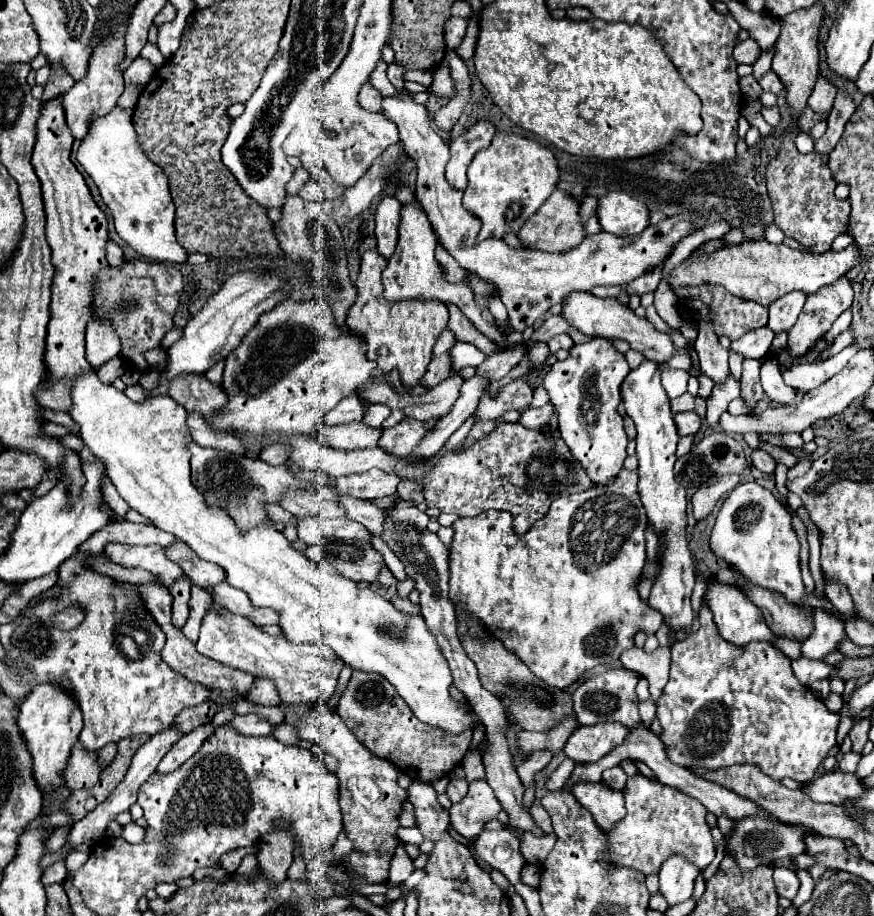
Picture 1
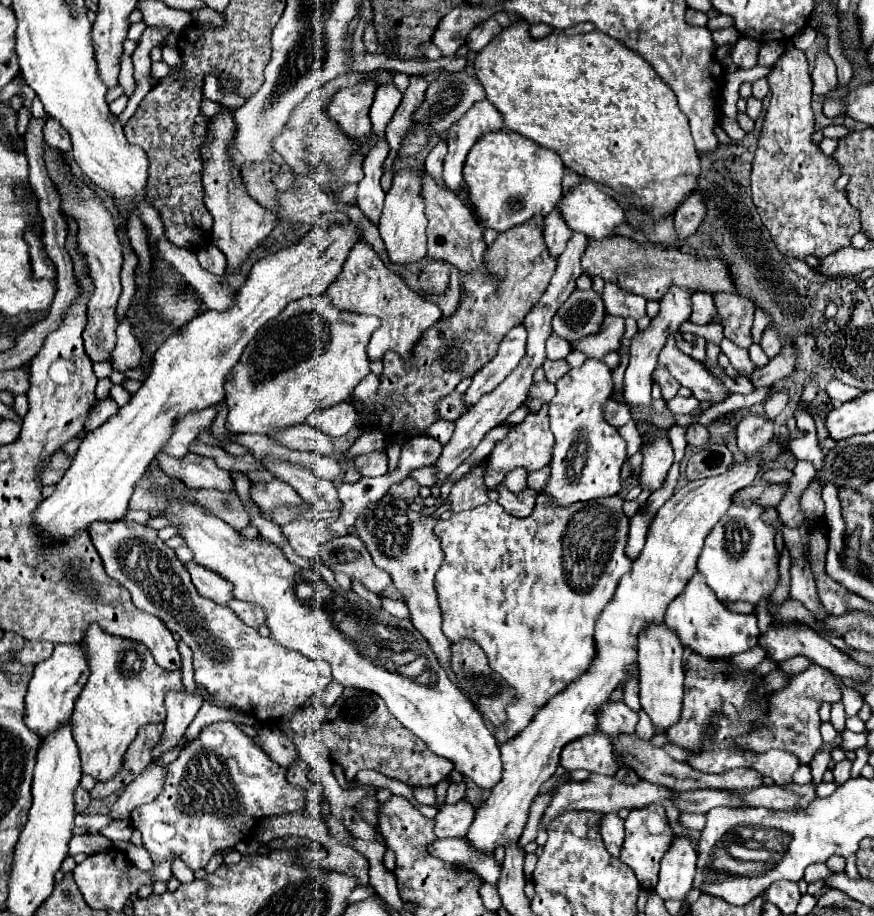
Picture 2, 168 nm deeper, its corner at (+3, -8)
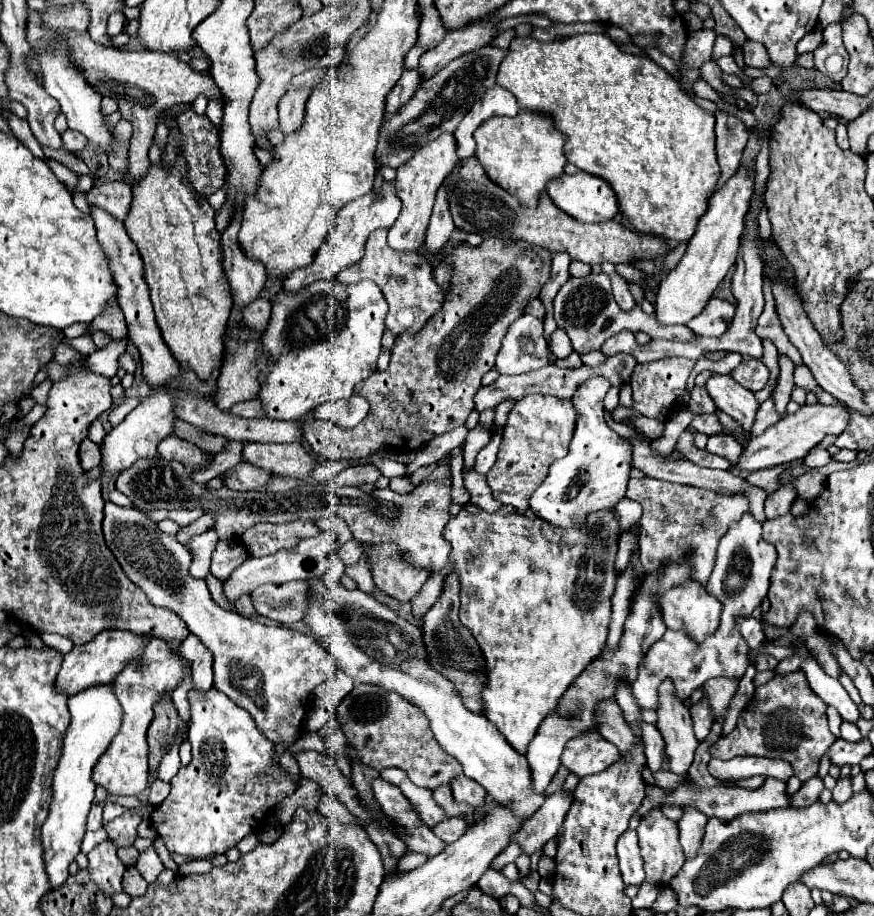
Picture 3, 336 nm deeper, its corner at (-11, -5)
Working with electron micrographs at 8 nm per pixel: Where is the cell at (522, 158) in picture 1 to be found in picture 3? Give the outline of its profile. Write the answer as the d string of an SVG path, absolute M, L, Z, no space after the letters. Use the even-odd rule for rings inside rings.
M518 111L516 117L492 117L492 121L484 121L476 131L474 131L474 141L476 141L476 157L482 161L486 175L500 185L504 191L510 195L518 197L522 205L534 207L538 205L538 197L546 191L546 183L554 177L560 177L564 173L564 137L558 131L554 119L546 113L536 113L536 111Z

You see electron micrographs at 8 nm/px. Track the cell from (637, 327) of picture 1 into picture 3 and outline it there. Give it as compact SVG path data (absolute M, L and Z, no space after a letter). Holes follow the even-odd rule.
M718 373L708 379L706 389L718 409L730 415L736 423L740 423L744 431L752 429L756 411L760 407L752 391L738 385L730 375L718 375Z

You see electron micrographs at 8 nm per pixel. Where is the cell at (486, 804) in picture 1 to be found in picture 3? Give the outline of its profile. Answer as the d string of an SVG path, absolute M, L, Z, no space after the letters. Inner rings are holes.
M450 817L450 819L444 819L442 823L438 823L432 831L438 839L446 841L446 845L454 843L458 837L462 837L466 833L466 821L462 817Z

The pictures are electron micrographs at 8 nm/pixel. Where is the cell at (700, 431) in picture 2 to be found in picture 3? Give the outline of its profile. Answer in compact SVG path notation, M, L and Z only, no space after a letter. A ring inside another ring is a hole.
M714 435L708 439L706 449L718 457L728 459L730 465L738 465L738 457L742 455L744 447L730 435Z

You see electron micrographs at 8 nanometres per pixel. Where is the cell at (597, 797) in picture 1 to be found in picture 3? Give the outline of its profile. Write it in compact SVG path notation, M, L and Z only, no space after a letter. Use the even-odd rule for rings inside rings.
M626 831L618 839L618 859L624 885L640 885L644 881L644 869L636 831Z

